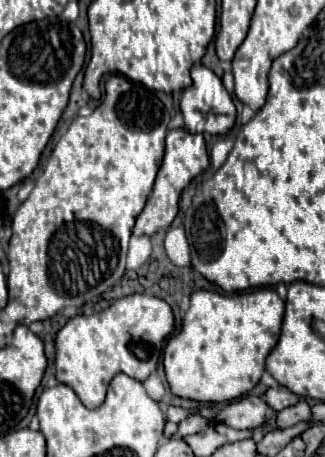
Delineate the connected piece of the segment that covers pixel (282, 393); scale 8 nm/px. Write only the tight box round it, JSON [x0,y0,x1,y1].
[264,387,298,411]

